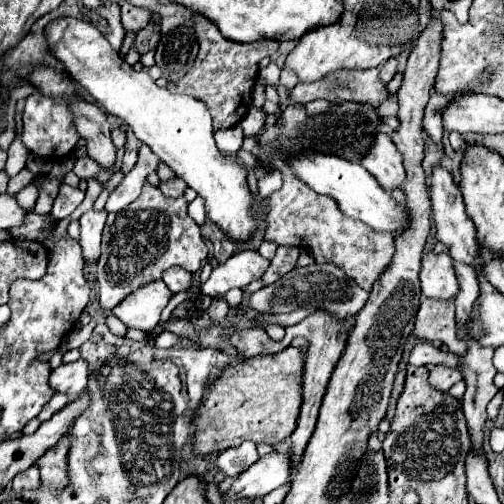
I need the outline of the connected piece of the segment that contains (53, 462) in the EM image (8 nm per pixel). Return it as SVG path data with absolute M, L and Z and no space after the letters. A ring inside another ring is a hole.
M69 431L59 439L59 443L55 447L51 447L37 461L37 467L41 471L41 485L45 489L56 493L67 487L69 483L67 453L69 453Z

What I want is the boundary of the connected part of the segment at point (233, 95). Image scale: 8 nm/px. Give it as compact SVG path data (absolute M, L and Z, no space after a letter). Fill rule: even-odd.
M195 15L193 27L195 27L201 49L195 59L195 65L175 85L175 91L197 97L207 105L207 109L213 117L213 131L229 129L247 115L247 109L251 103L251 89L253 89L253 85L257 81L257 73L259 73L259 61L263 57L277 53L279 43L273 39L261 39L255 43L229 41L229 39L221 37L219 31L207 31L207 19L203 15Z

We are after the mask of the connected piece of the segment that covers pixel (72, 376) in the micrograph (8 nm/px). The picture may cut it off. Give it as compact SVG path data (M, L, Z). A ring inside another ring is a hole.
M79 359L69 365L59 365L49 377L49 387L57 393L77 397L87 387L87 379L89 379L87 363Z

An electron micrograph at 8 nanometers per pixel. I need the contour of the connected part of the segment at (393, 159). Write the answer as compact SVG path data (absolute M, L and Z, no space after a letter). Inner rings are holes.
M379 131L375 145L361 159L361 165L379 181L383 189L397 189L405 181L405 169L401 163L401 153L385 131Z

